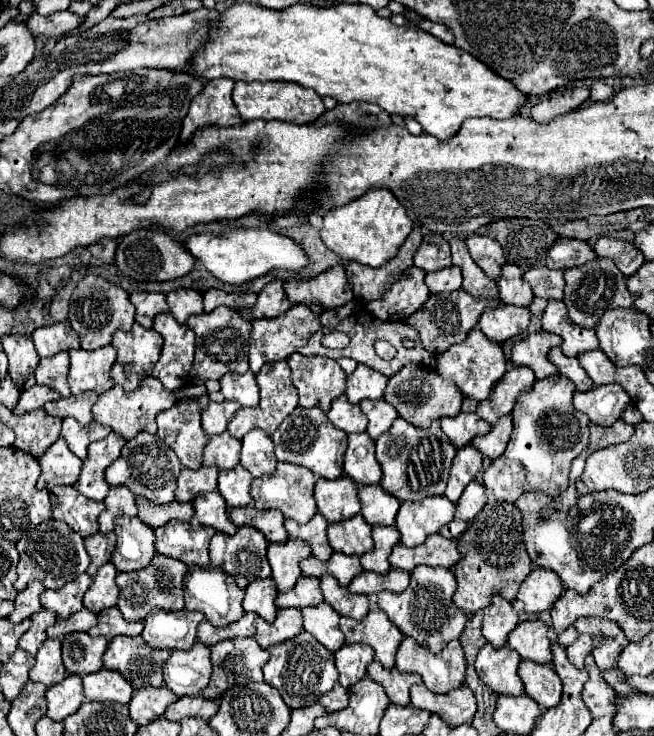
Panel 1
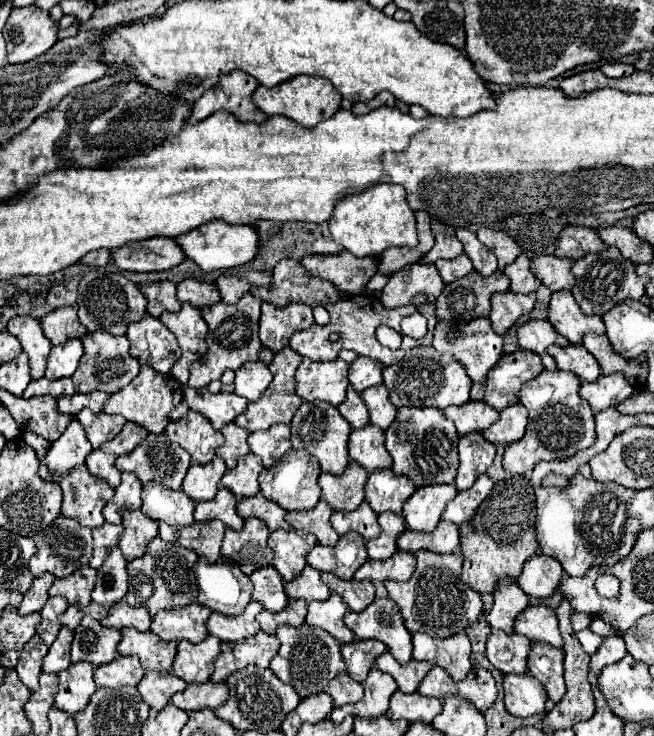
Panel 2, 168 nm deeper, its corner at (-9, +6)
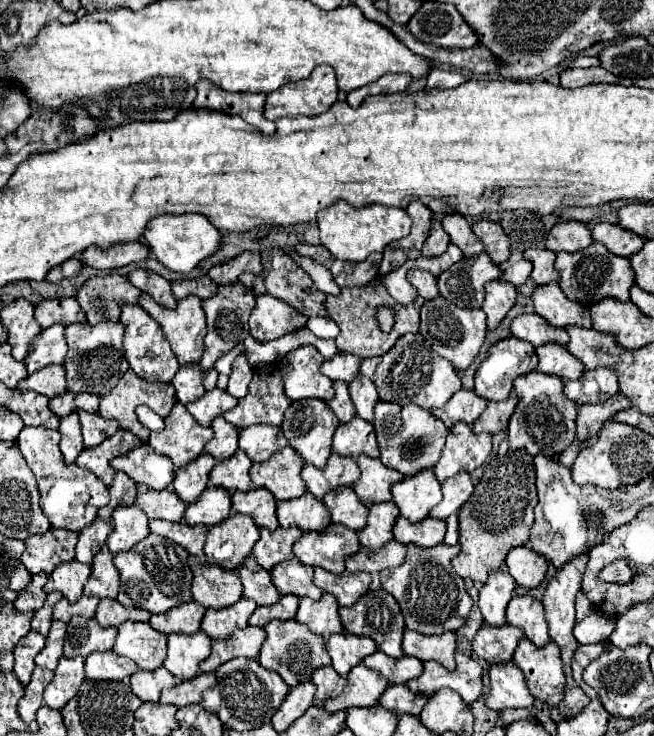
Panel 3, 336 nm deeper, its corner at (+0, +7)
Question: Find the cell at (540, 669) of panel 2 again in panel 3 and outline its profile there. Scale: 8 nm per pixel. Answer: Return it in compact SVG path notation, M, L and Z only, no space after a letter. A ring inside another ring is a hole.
M523 637L517 645L513 663L525 673L529 691L535 699L547 705L557 705L563 699L565 675L561 669L559 649L553 641L539 649Z

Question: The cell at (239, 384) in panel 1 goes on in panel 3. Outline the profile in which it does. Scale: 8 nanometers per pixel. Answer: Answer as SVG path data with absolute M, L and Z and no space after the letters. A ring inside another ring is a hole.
M245 357L235 359L233 371L231 371L231 375L229 375L229 387L227 387L227 391L229 391L233 397L237 397L237 399L245 397L251 377L253 377L253 369L251 369L251 365L245 361Z

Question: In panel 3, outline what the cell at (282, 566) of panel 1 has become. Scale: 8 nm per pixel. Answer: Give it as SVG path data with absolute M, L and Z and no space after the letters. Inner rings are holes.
M277 527L275 531L261 529L261 537L253 549L257 563L263 569L271 571L273 565L291 559L293 557L293 545L301 535L303 535L303 531L297 527L289 527L289 529Z

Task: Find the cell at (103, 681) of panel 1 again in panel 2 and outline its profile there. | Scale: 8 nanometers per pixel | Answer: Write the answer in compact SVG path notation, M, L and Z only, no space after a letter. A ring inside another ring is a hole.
M118 656L108 664L102 664L94 670L96 686L120 688L120 686L136 686L144 676L144 670L134 656Z

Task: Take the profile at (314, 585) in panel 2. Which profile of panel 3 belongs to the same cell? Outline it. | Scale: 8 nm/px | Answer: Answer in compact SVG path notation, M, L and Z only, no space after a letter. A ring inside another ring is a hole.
M295 557L289 561L283 561L271 569L273 585L281 595L297 595L297 597L309 597L313 601L321 599L323 591L313 585L313 567L301 565Z

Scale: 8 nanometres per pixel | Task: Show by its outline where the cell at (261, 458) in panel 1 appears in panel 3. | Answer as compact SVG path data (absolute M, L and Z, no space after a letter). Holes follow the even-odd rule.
M251 425L239 433L239 449L249 455L251 461L267 461L273 453L279 453L287 445L283 431L271 425Z

